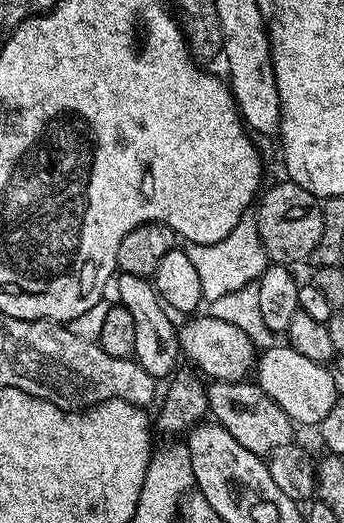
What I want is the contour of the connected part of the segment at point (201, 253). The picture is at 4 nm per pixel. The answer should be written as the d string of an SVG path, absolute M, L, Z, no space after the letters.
M243 217L236 225L236 229L232 229L232 233L228 233L228 237L224 237L219 243L212 245L195 243L187 246L185 251L199 274L202 298L206 301L227 296L228 293L234 293L253 284L265 273L268 266L257 222L250 217Z

